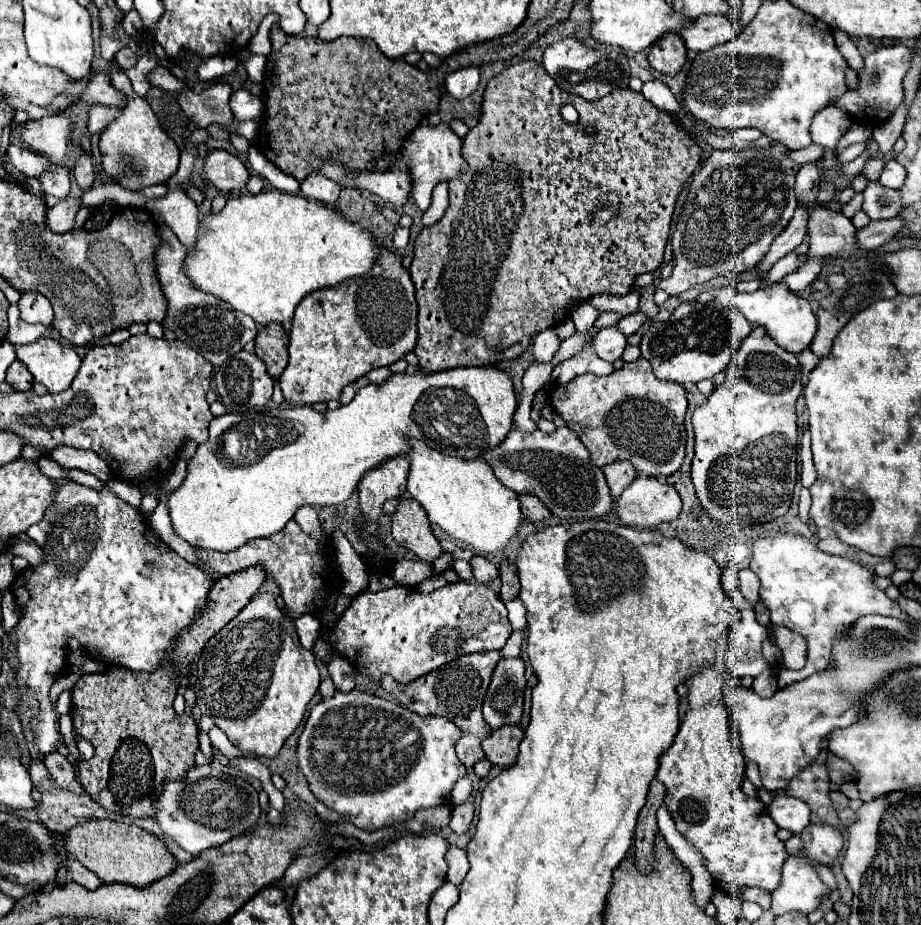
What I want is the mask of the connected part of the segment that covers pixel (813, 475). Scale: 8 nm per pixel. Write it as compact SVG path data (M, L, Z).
M805 429L803 439L801 439L801 483L803 487L811 487L817 479L817 471L813 465L813 455L811 455L811 439L809 439L809 431Z

